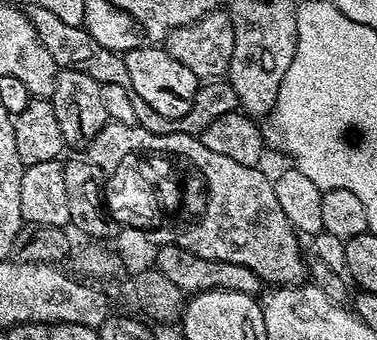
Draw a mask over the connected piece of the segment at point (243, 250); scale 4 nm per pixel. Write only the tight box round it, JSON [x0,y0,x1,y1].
[85,121,309,287]

